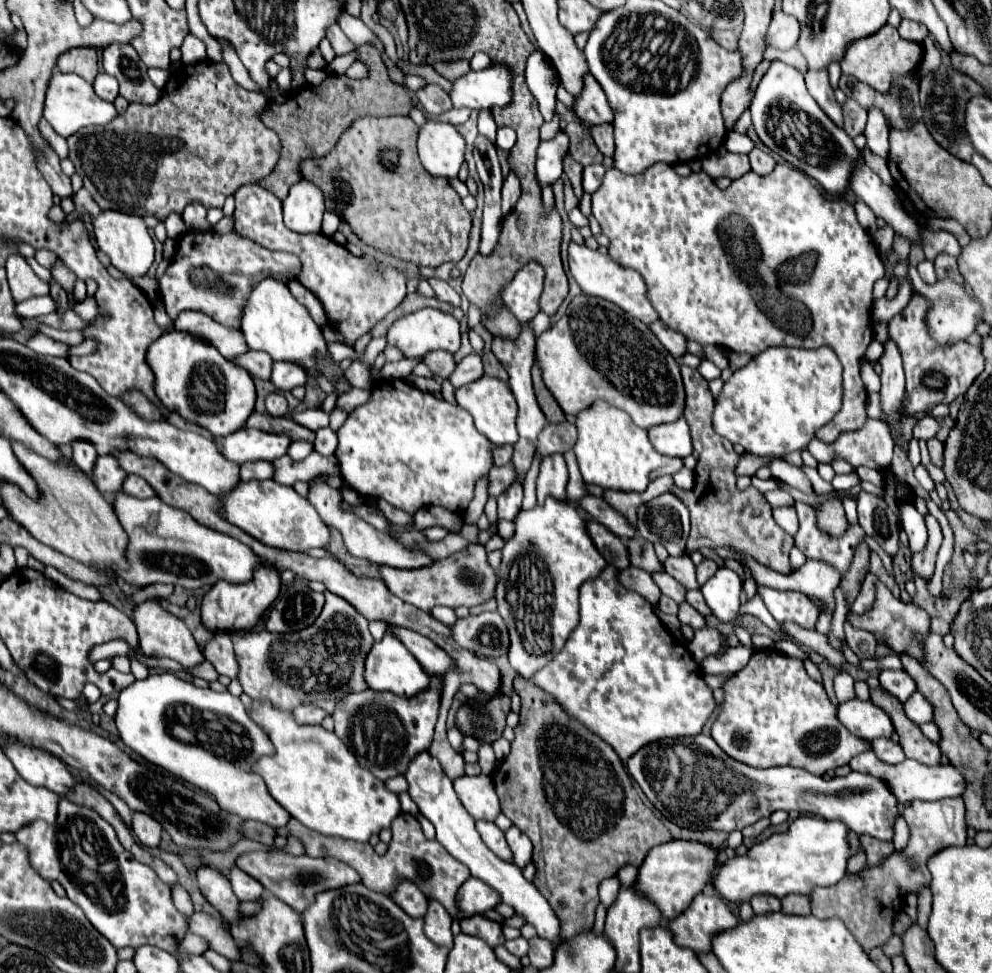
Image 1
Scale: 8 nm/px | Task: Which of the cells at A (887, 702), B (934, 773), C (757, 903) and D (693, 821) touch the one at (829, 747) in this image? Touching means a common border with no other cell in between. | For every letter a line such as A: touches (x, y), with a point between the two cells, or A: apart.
A: apart
B: touches (857, 754)
C: apart
D: touches (761, 767)

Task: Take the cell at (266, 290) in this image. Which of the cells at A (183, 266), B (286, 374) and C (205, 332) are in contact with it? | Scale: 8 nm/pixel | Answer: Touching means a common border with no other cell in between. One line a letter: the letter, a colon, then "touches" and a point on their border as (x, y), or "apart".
A: touches (252, 290)
B: touches (296, 364)
C: touches (245, 339)

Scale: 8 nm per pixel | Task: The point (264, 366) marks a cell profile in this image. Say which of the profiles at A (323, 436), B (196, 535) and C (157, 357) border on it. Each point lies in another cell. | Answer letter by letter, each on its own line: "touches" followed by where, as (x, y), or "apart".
A: apart
B: apart
C: touches (241, 367)

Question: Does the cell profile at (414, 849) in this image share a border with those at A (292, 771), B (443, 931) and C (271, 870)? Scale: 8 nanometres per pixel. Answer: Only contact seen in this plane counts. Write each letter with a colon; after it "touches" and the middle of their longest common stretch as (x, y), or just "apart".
A: touches (325, 834)
B: touches (443, 905)
C: touches (338, 860)

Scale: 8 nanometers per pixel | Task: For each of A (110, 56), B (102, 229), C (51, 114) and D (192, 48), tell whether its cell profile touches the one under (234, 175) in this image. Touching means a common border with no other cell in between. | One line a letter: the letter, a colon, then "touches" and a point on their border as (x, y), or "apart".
A: touches (147, 103)
B: touches (123, 212)
C: touches (93, 125)
D: touches (195, 62)

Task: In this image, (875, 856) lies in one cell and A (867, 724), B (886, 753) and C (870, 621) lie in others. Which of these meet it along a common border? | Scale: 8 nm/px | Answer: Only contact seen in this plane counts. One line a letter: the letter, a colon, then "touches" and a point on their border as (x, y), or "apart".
A: apart
B: apart
C: apart

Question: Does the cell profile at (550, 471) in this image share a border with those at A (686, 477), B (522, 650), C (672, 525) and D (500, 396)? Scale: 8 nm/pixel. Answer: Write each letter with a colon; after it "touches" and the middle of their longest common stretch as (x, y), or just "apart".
A: apart
B: touches (553, 497)
C: apart
D: apart

